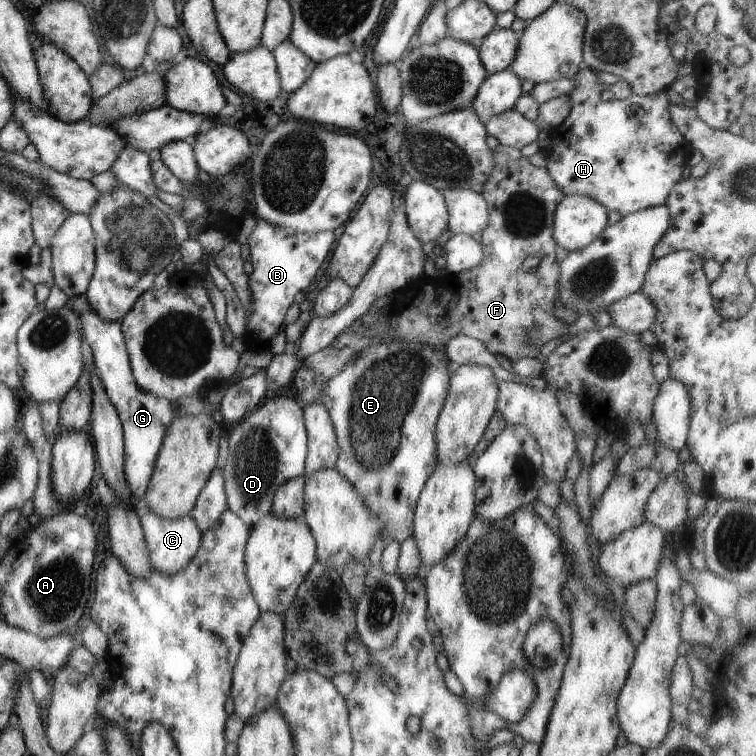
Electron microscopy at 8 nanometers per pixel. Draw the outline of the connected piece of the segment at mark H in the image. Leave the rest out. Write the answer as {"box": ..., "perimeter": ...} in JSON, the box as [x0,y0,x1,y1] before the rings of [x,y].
{"box":[543,66,689,216],"perimeter":[[[582,66],[578,72],[573,75],[573,78],[575,78],[575,82],[573,82],[573,84],[575,84],[575,88],[573,89],[573,97],[571,97],[571,101],[573,101],[573,103],[569,115],[565,118],[565,120],[563,120],[563,122],[561,122],[561,125],[550,130],[549,146],[546,150],[543,150],[545,169],[549,172],[551,180],[557,184],[557,188],[561,190],[561,193],[564,196],[573,194],[589,196],[589,198],[593,198],[594,200],[597,200],[597,202],[601,202],[601,205],[605,206],[607,211],[615,210],[622,216],[647,207],[661,206],[665,204],[665,198],[669,196],[669,192],[673,190],[673,186],[675,186],[681,178],[682,170],[687,164],[687,157],[689,155],[688,143],[685,142],[683,136],[679,133],[679,130],[677,130],[677,128],[673,125],[673,122],[671,122],[671,112],[669,112],[669,110],[671,110],[671,108],[669,108],[671,103],[667,100],[665,93],[660,91],[659,93],[647,96],[630,95],[628,98],[625,98],[625,100],[613,99],[608,102],[601,102],[599,100],[600,94],[606,89],[606,86],[603,82],[599,82],[597,76],[595,76],[595,71],[591,71],[589,68]]]}

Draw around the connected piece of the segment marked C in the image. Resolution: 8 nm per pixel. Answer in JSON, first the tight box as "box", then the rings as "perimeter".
{"box":[139,510,201,574],"perimeter":[[[143,510],[139,520],[153,571],[161,574],[175,574],[183,570],[189,564],[189,560],[193,560],[193,556],[197,554],[197,548],[201,544],[201,534],[188,515],[175,519],[159,518],[157,514]]]}

